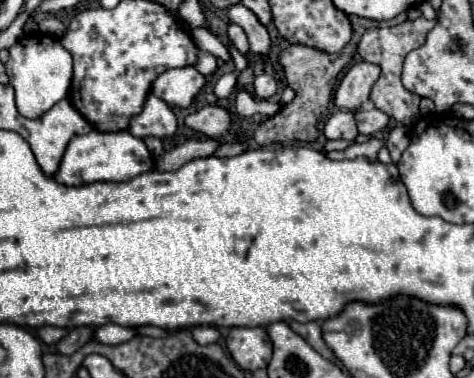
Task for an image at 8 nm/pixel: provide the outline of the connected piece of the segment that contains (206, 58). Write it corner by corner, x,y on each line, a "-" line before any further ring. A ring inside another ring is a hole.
199,51
199,53
197,53
195,69
197,69
201,75
209,75
209,73
213,73
215,67
217,67
217,59
215,59
211,53
207,53
207,51

